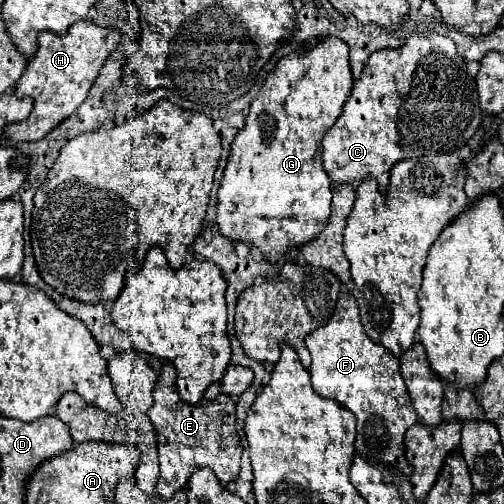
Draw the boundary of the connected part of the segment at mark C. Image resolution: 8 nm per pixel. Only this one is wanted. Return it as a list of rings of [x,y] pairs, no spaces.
[[[434,31],[414,33],[402,47],[378,49],[366,61],[360,79],[354,83],[354,89],[344,103],[342,115],[322,139],[324,169],[336,183],[358,183],[366,175],[372,175],[378,181],[378,189],[384,193],[390,169],[396,161],[436,153],[454,153],[472,139],[480,121],[482,109],[478,103],[476,81],[466,73],[466,61],[458,59],[454,41]]]

